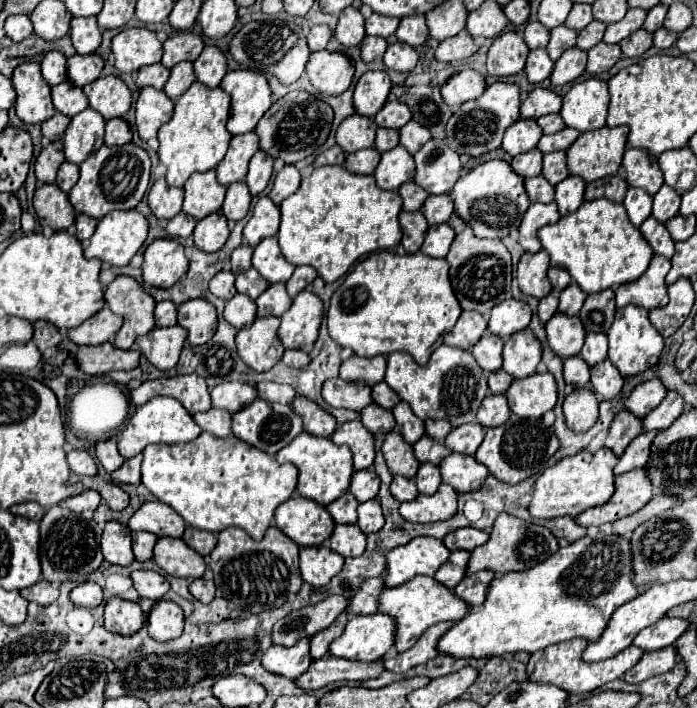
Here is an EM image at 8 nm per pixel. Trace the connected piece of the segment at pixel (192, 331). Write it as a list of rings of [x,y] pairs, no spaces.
[[[194,298],[178,306],[178,324],[188,330],[188,344],[200,346],[208,342],[218,326],[216,308],[204,298]]]

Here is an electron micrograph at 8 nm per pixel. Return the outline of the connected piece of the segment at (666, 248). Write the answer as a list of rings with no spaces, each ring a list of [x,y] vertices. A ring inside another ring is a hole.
[[[650,216],[640,226],[640,232],[648,240],[648,244],[652,246],[654,254],[662,254],[666,258],[672,258],[672,254],[674,254],[674,240],[670,238],[670,232],[666,230],[666,226],[662,222],[658,222],[658,220],[654,220]]]

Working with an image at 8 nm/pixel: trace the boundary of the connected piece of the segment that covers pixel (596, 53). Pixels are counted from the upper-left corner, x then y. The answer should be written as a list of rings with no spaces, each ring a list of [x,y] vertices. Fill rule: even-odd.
[[[600,42],[596,44],[590,52],[588,52],[588,66],[586,70],[590,74],[602,74],[606,70],[610,70],[622,56],[622,50],[618,44],[606,44]]]

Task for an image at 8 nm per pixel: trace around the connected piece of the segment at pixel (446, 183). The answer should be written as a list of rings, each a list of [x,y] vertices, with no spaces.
[[[430,140],[426,142],[416,154],[416,178],[414,182],[418,186],[422,186],[428,194],[448,194],[452,190],[452,186],[456,184],[456,180],[460,178],[462,172],[462,162],[460,162],[460,154],[456,154],[446,140]]]

